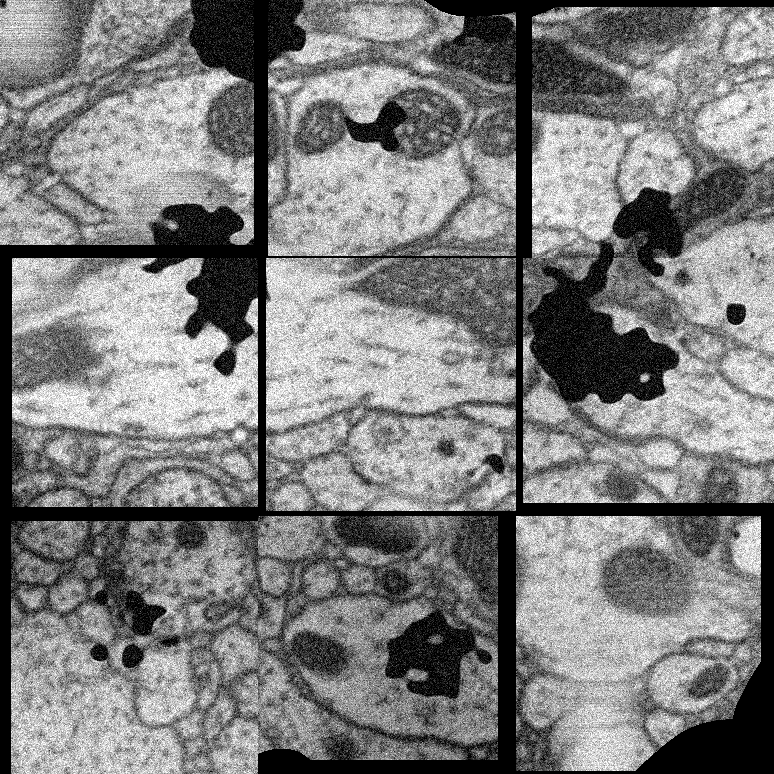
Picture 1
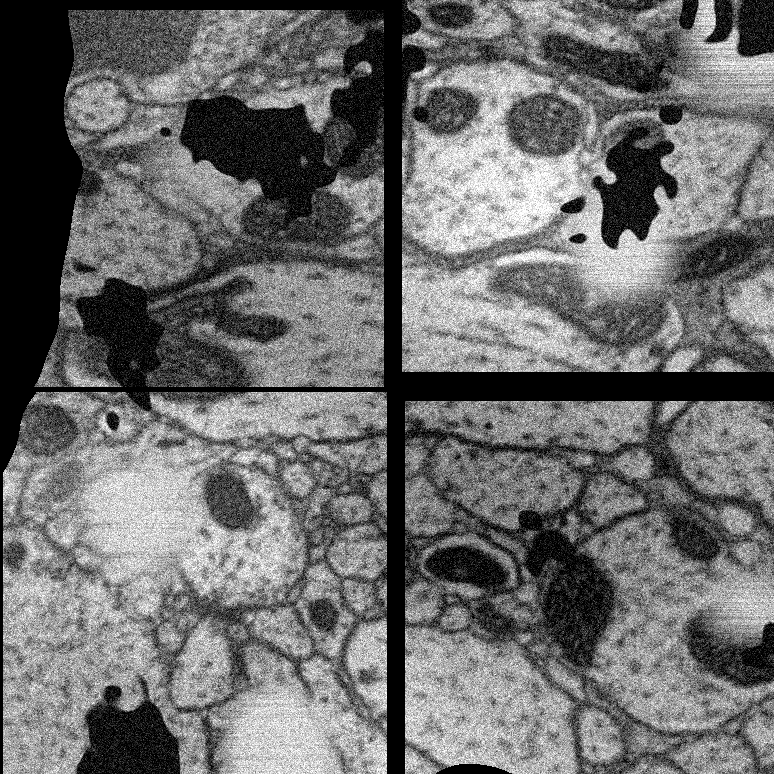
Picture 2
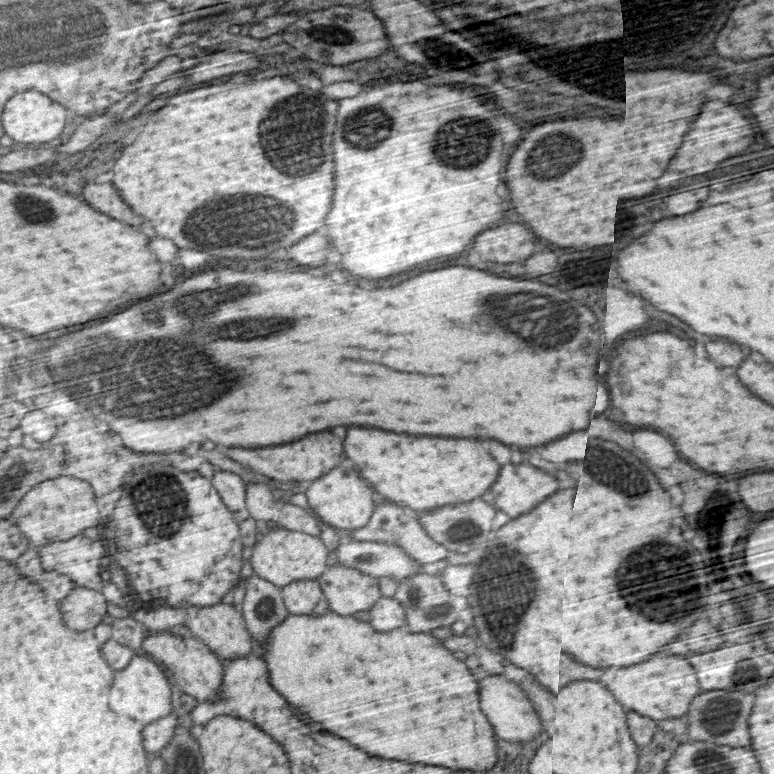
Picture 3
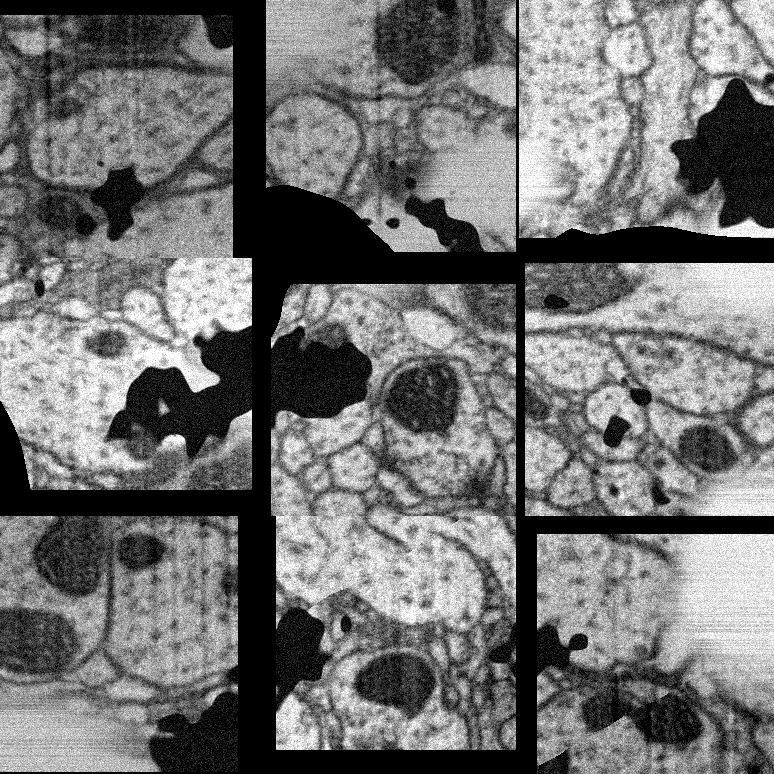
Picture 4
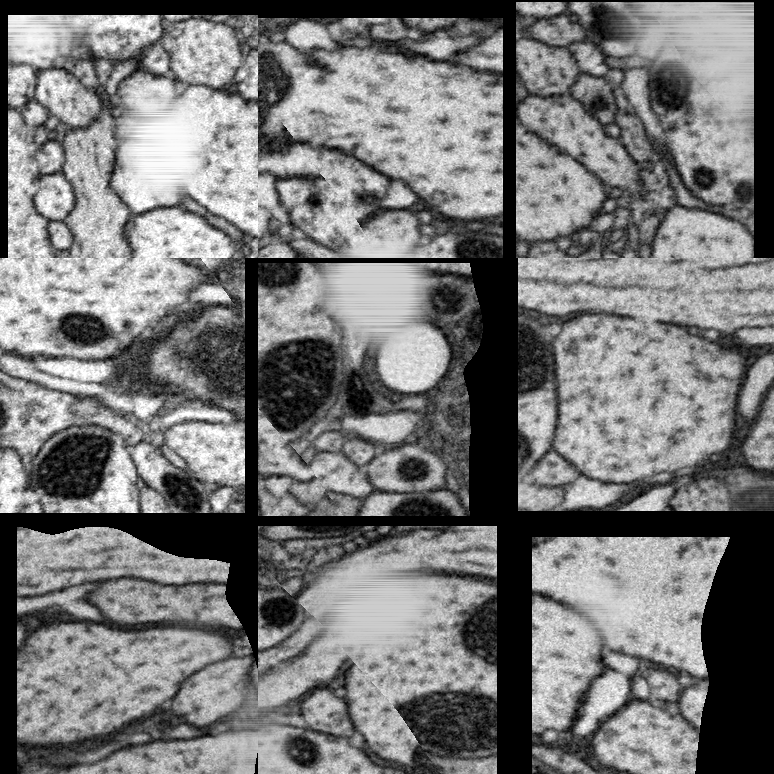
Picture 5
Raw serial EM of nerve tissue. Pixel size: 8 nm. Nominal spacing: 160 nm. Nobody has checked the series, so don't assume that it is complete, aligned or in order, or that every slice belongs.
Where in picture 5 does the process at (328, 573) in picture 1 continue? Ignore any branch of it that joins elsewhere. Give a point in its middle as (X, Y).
(545, 70)

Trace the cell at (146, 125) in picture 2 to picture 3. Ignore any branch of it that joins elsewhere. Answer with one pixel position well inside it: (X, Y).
(22, 159)

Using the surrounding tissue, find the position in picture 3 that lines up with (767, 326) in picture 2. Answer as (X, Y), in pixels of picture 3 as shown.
(690, 292)

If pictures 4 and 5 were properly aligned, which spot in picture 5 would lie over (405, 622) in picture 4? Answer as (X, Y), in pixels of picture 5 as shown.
(544, 252)

